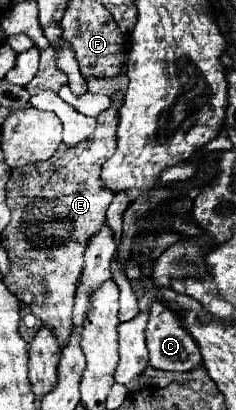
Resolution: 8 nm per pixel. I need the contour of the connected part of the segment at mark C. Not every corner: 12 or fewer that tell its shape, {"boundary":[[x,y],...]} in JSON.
{"boundary":[[150,305],[150,367],[192,371],[202,353],[178,317]]}

